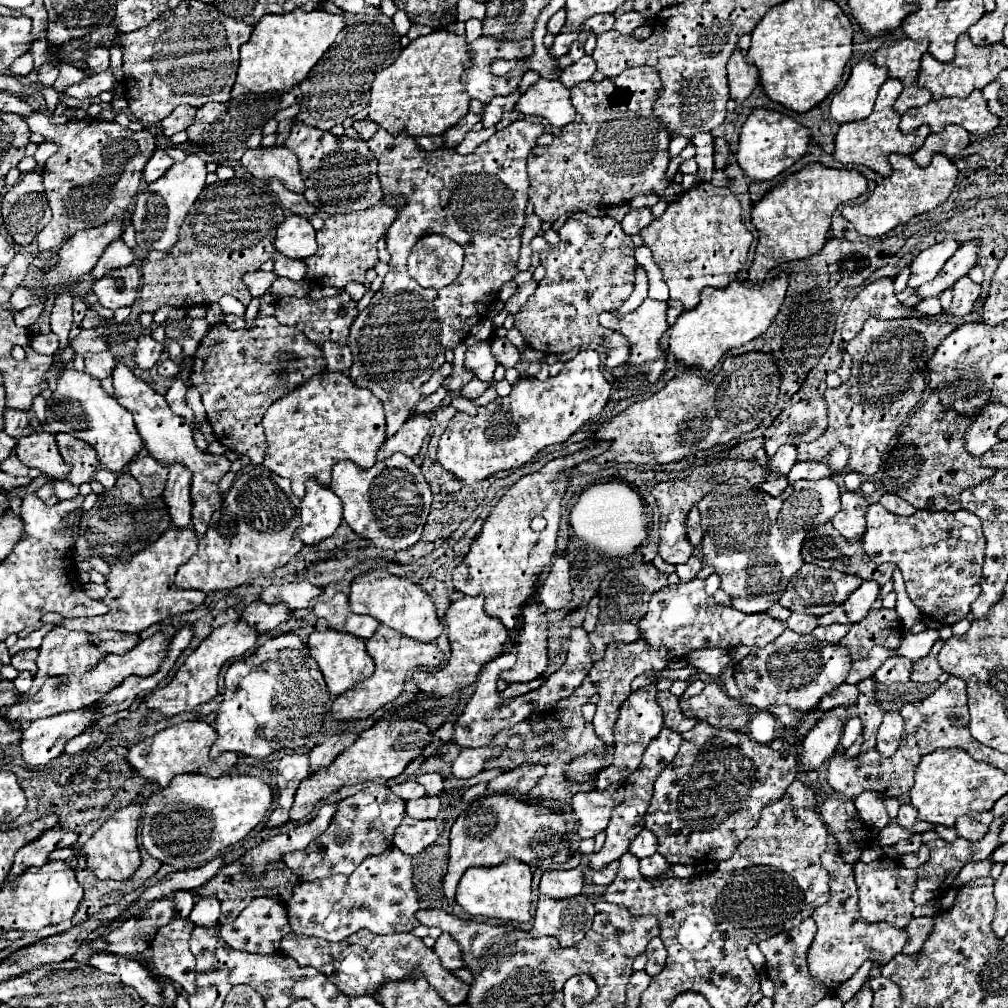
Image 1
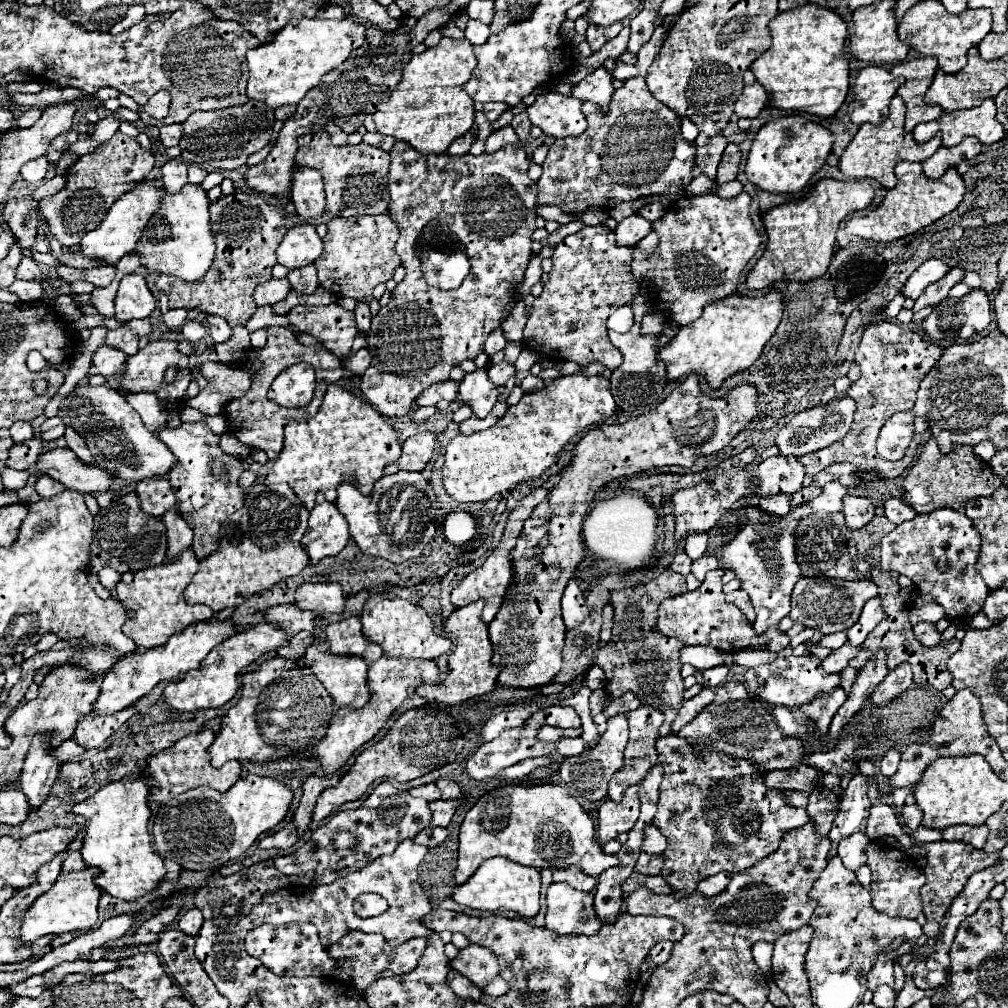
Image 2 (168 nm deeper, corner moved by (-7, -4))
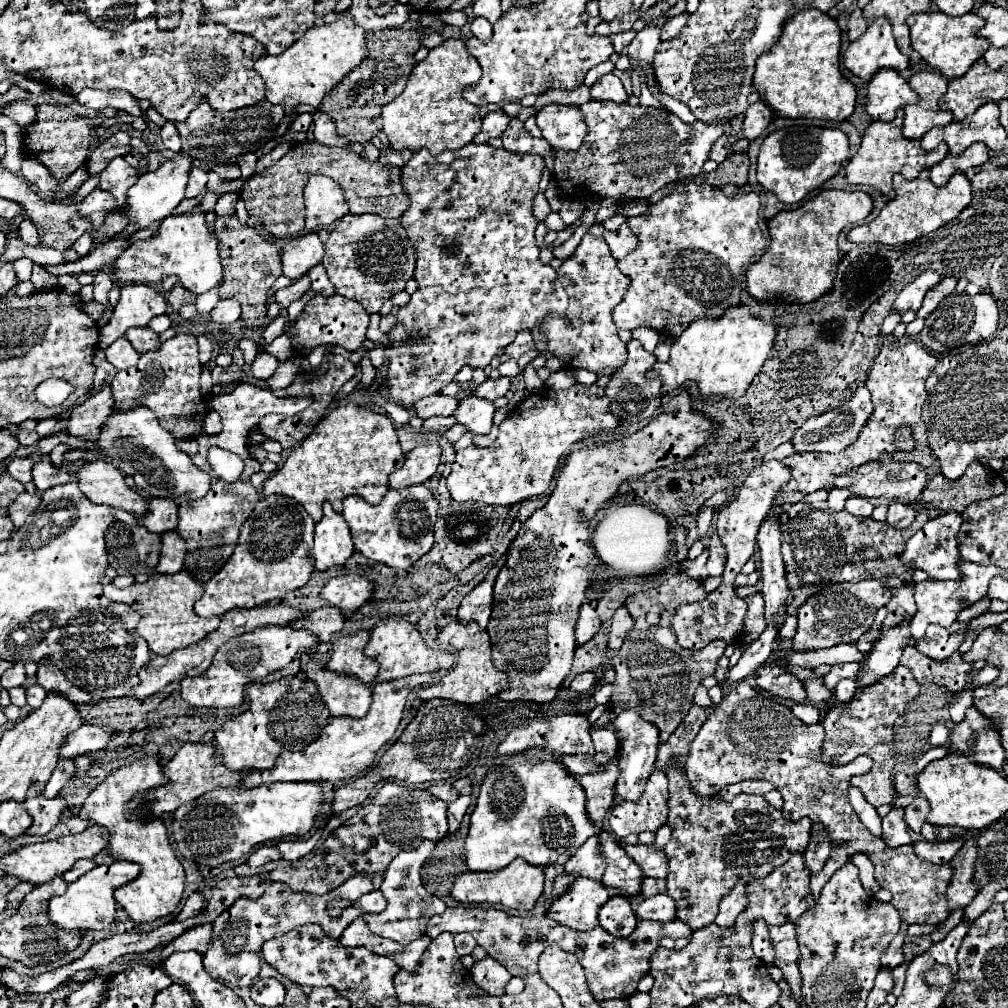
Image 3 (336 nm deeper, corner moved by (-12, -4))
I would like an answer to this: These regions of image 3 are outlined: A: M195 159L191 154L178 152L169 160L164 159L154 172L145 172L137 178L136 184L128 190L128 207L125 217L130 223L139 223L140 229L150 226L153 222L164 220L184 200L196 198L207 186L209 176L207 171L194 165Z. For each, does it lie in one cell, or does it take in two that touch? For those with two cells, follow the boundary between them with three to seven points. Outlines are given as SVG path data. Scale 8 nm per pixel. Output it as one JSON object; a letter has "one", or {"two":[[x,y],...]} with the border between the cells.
{"A":{"two":[[193,164],[185,185],[185,197]]}}

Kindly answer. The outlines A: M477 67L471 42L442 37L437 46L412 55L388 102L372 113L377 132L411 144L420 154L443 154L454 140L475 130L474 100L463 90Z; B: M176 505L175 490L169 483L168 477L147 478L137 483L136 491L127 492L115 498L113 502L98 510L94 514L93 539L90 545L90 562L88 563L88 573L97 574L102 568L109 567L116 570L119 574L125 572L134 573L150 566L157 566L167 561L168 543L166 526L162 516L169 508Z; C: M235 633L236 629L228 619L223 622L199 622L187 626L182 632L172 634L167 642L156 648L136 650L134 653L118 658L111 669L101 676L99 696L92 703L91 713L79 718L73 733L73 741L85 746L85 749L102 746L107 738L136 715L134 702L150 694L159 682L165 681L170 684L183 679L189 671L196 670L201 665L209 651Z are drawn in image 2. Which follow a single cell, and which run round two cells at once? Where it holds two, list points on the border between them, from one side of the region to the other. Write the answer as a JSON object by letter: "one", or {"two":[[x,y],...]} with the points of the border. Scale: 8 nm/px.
{"A":"one","B":{"two":[[136,490],[141,508],[151,515],[161,517]]},"C":{"two":[[132,705],[127,705],[110,714],[91,713]]}}

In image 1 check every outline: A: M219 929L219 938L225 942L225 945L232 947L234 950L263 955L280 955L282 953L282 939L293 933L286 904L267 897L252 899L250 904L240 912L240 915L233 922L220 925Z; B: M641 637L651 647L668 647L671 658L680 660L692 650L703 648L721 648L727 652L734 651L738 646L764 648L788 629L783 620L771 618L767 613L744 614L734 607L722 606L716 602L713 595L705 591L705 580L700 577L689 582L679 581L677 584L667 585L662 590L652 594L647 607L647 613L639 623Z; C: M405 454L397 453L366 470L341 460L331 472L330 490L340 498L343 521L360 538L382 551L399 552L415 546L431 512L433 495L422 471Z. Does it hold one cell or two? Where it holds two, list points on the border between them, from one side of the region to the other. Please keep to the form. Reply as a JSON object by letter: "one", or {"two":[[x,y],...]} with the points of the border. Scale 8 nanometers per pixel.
{"A":"one","B":"one","C":"one"}

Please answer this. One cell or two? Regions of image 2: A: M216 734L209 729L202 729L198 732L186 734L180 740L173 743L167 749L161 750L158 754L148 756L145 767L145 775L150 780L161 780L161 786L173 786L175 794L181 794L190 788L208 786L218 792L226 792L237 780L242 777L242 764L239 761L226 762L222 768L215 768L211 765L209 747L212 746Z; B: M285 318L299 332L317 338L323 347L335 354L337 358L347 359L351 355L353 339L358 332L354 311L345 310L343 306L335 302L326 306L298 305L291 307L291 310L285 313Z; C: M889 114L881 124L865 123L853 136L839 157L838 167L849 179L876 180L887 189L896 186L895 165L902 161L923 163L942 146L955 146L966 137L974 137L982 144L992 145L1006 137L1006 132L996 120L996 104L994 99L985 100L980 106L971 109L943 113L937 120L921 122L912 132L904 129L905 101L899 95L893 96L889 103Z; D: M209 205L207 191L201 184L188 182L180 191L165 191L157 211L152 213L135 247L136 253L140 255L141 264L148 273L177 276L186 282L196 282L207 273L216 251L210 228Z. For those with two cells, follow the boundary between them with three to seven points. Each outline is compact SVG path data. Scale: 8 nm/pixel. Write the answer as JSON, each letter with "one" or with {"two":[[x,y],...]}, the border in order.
{"A":"one","B":"one","C":{"two":[[912,132],[912,136],[920,142],[925,141],[937,132],[942,144]]},"D":"one"}

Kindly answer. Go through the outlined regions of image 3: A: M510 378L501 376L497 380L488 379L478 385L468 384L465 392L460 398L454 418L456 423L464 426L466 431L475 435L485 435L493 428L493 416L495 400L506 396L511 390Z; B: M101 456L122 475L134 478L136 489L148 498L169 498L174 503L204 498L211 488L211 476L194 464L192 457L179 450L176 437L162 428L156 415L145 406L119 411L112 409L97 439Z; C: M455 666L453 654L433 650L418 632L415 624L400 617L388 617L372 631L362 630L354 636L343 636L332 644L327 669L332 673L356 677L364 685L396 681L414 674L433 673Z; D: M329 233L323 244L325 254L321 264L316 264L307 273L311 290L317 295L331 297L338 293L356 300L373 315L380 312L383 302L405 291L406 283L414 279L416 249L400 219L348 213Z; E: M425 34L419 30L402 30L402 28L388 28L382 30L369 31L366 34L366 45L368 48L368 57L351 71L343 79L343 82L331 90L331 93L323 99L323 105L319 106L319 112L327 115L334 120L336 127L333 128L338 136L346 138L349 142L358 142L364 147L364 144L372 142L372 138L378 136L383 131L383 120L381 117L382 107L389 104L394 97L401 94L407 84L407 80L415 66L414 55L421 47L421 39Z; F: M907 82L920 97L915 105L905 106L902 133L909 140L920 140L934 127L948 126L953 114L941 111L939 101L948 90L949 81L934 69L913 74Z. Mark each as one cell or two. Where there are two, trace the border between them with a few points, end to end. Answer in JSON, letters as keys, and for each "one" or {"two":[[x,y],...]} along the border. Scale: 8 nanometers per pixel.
{"A":{"two":[[465,393],[482,397],[492,403]]},"B":"one","C":{"two":[[369,631],[369,638],[363,652],[378,666],[373,683]]},"D":{"two":[[321,263],[329,281],[337,292]]},"E":"one","F":"one"}

